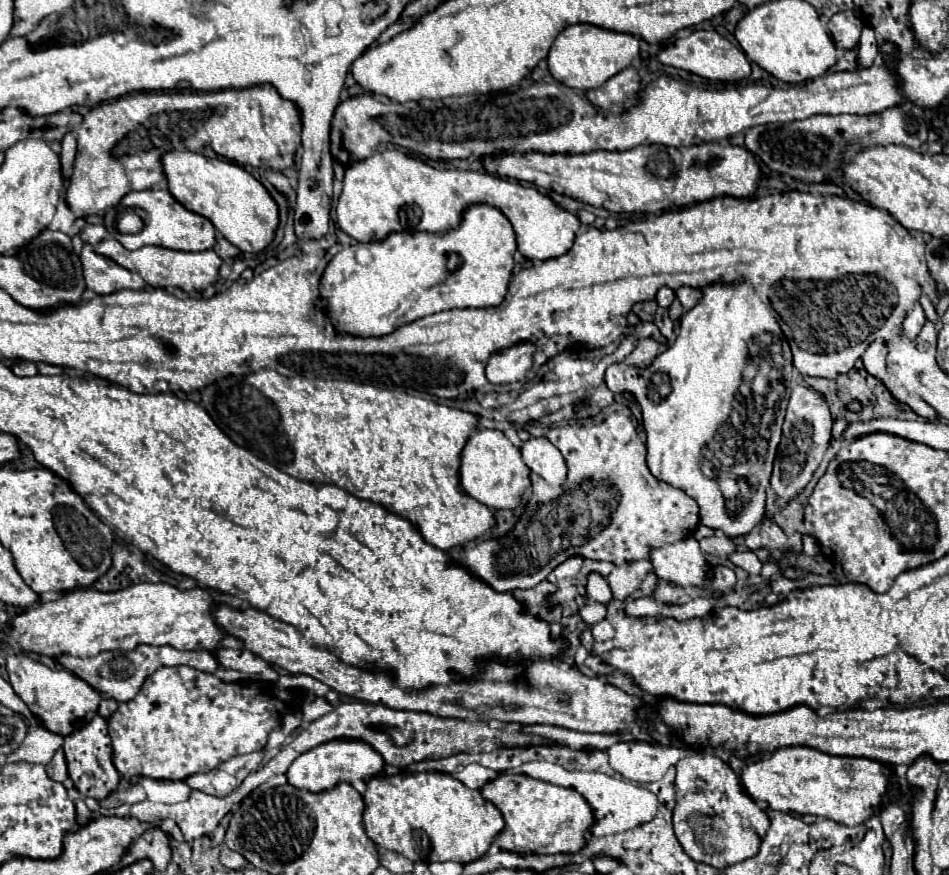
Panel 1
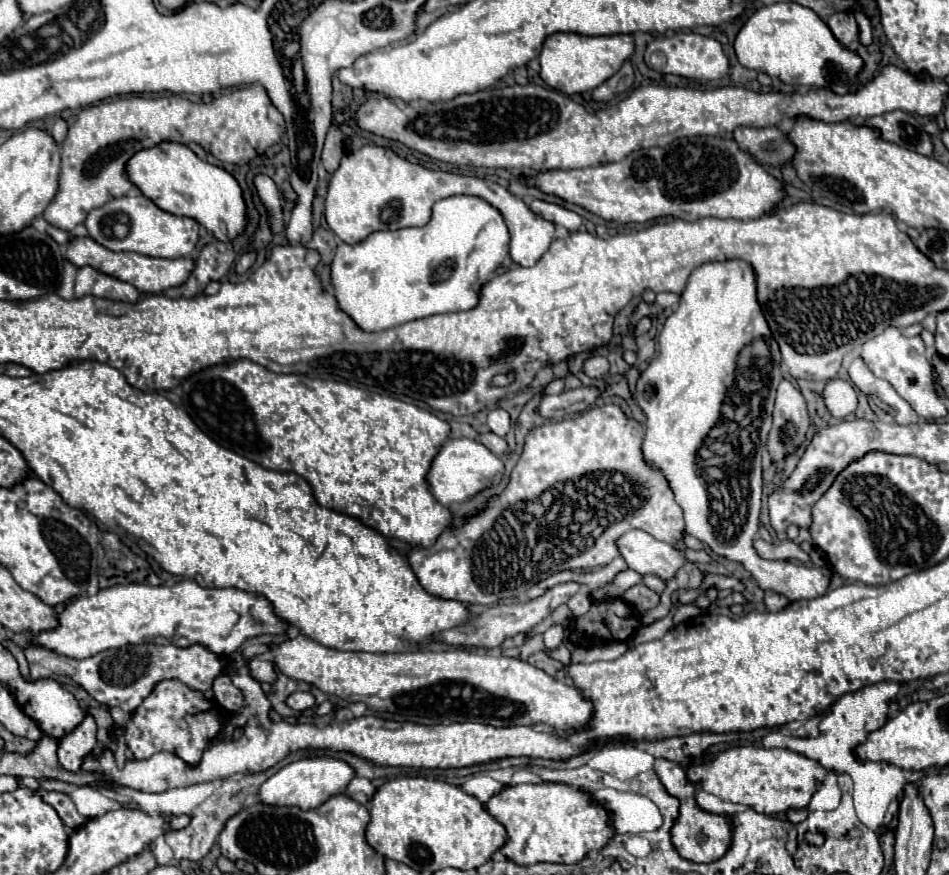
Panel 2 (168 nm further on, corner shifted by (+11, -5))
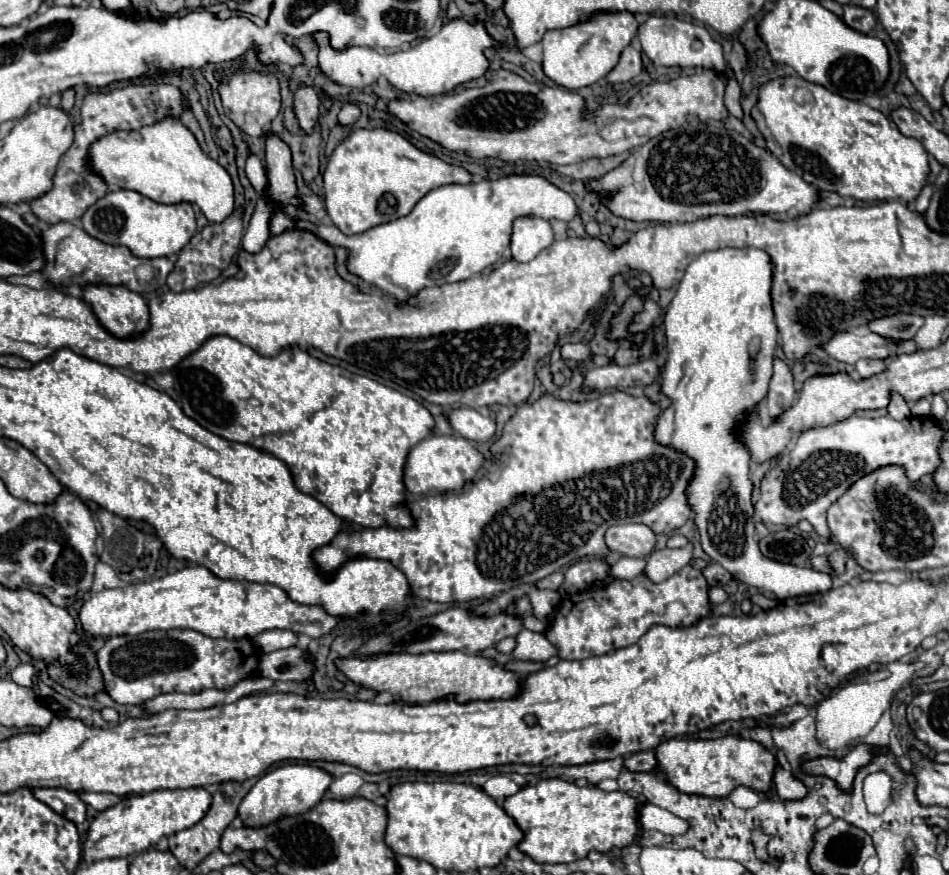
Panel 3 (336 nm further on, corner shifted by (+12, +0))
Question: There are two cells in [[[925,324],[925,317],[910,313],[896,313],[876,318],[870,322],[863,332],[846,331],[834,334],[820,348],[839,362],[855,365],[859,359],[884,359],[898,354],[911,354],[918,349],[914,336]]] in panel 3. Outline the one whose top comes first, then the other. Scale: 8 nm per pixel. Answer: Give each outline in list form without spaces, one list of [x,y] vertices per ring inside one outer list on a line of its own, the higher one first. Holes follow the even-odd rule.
[[[896,313],[876,318],[866,327],[869,332],[879,334],[894,343],[912,340],[920,327],[925,324],[925,317],[910,313]]]
[[[864,330],[834,334],[820,348],[839,362],[855,365],[859,359],[884,359],[898,354],[911,354],[918,349],[918,345],[914,339],[894,343],[879,334]]]

